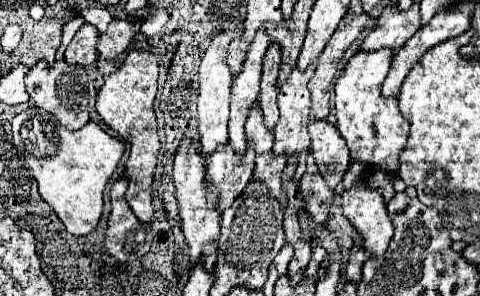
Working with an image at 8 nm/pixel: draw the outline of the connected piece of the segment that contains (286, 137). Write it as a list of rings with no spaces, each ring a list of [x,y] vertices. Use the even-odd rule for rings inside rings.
[[[310,65],[310,69],[306,69],[304,73],[300,73],[298,69],[294,69],[294,73],[290,73],[286,85],[282,85],[280,93],[278,93],[278,109],[280,109],[280,121],[278,125],[274,127],[274,147],[272,147],[272,153],[274,155],[298,155],[298,169],[296,169],[296,175],[294,179],[300,181],[300,177],[304,175],[306,171],[306,163],[304,163],[304,155],[308,153],[310,149],[310,137],[308,137],[308,111],[310,111],[310,91],[306,87],[306,83],[310,81],[314,73],[314,65]]]

